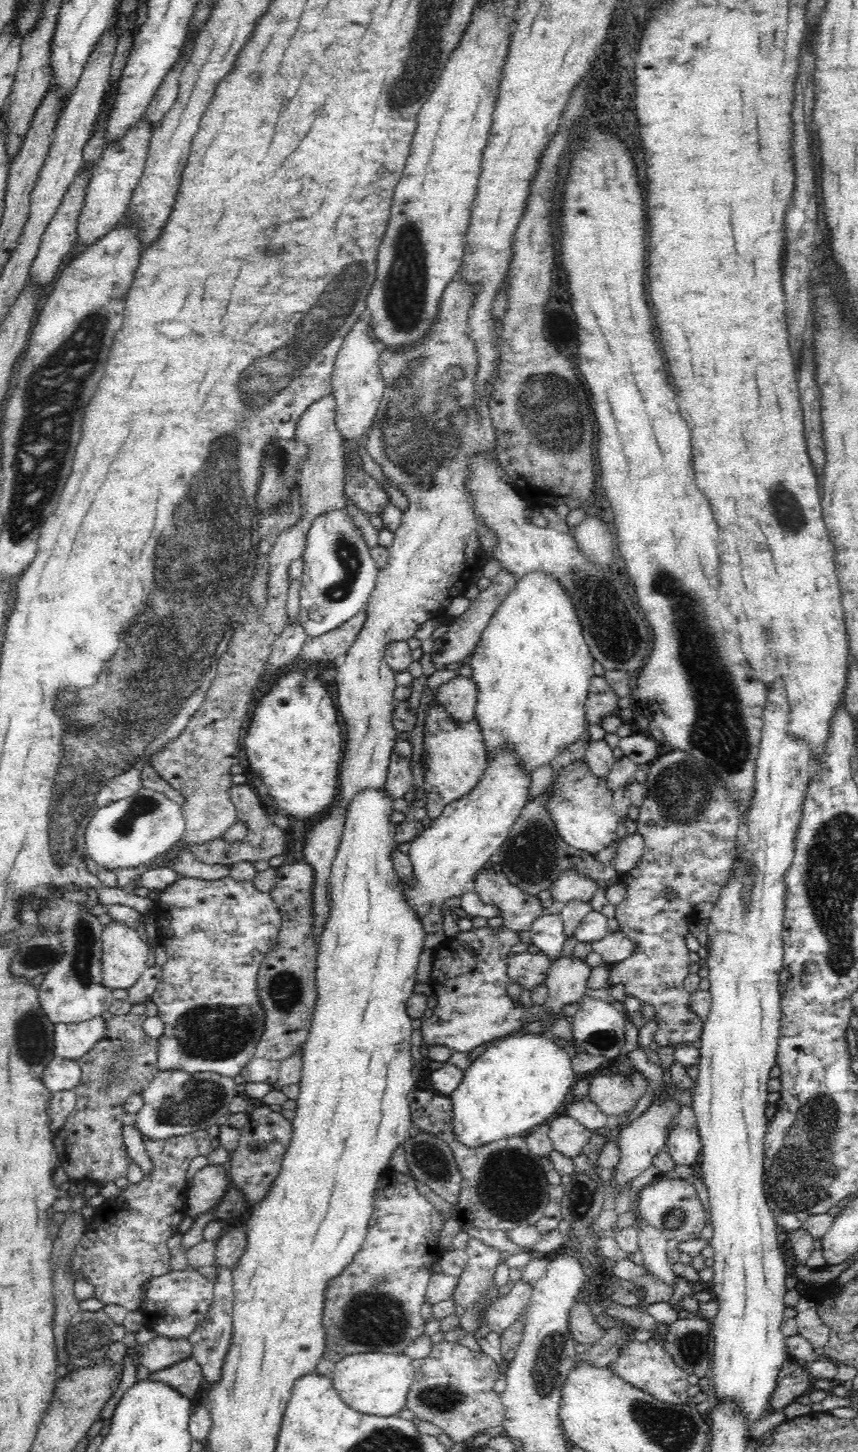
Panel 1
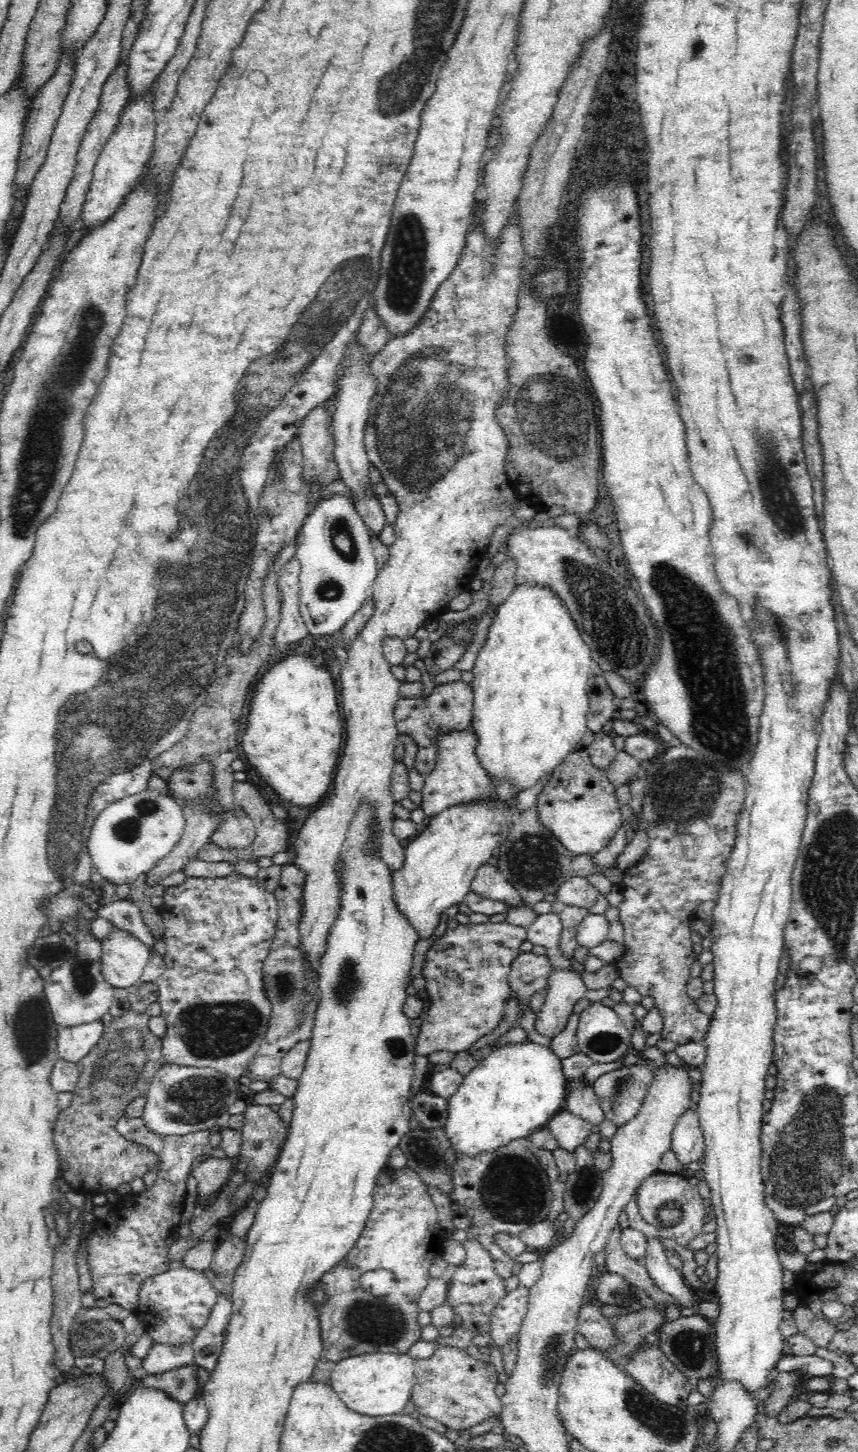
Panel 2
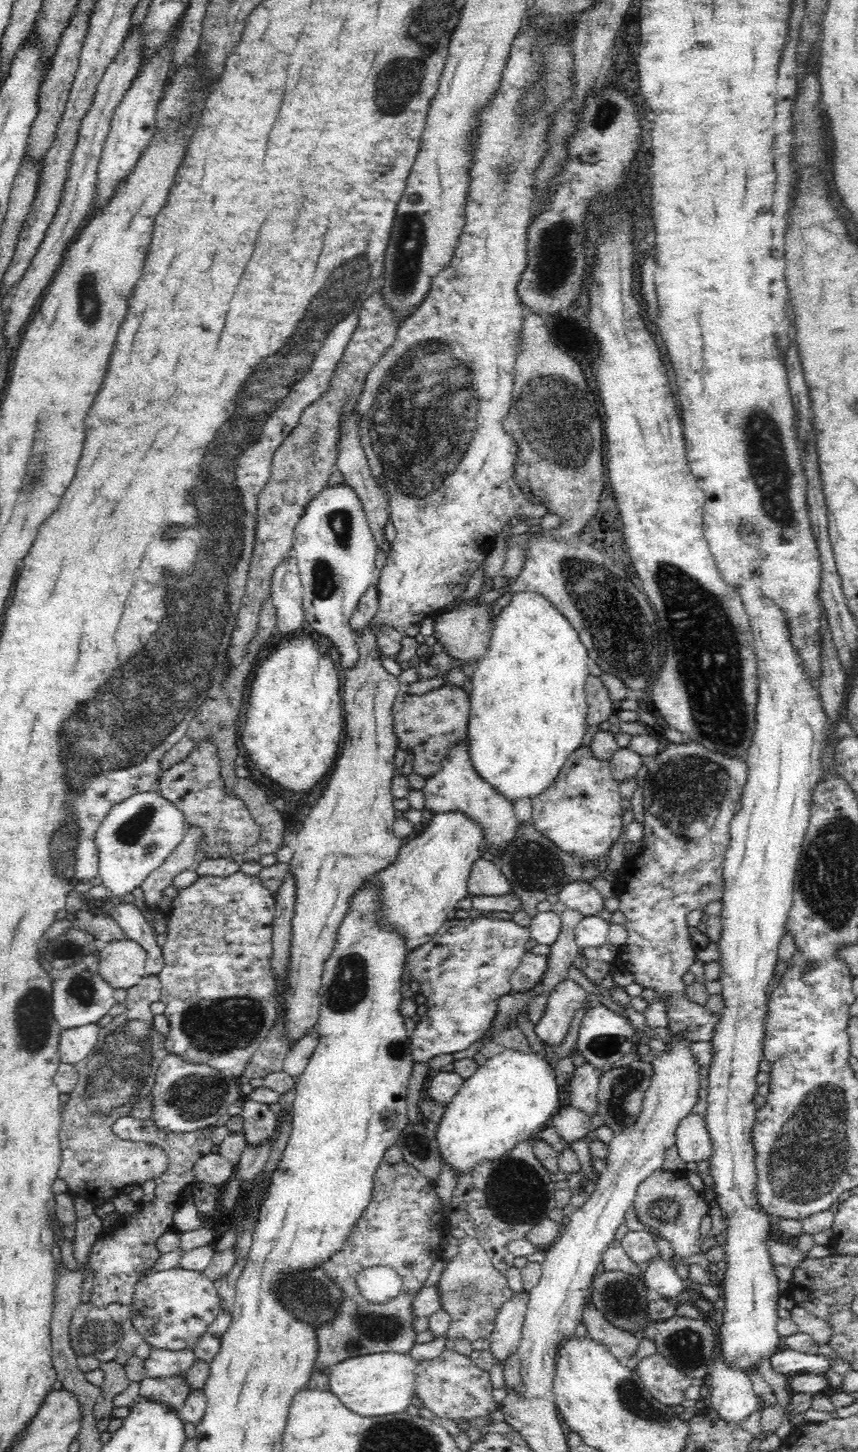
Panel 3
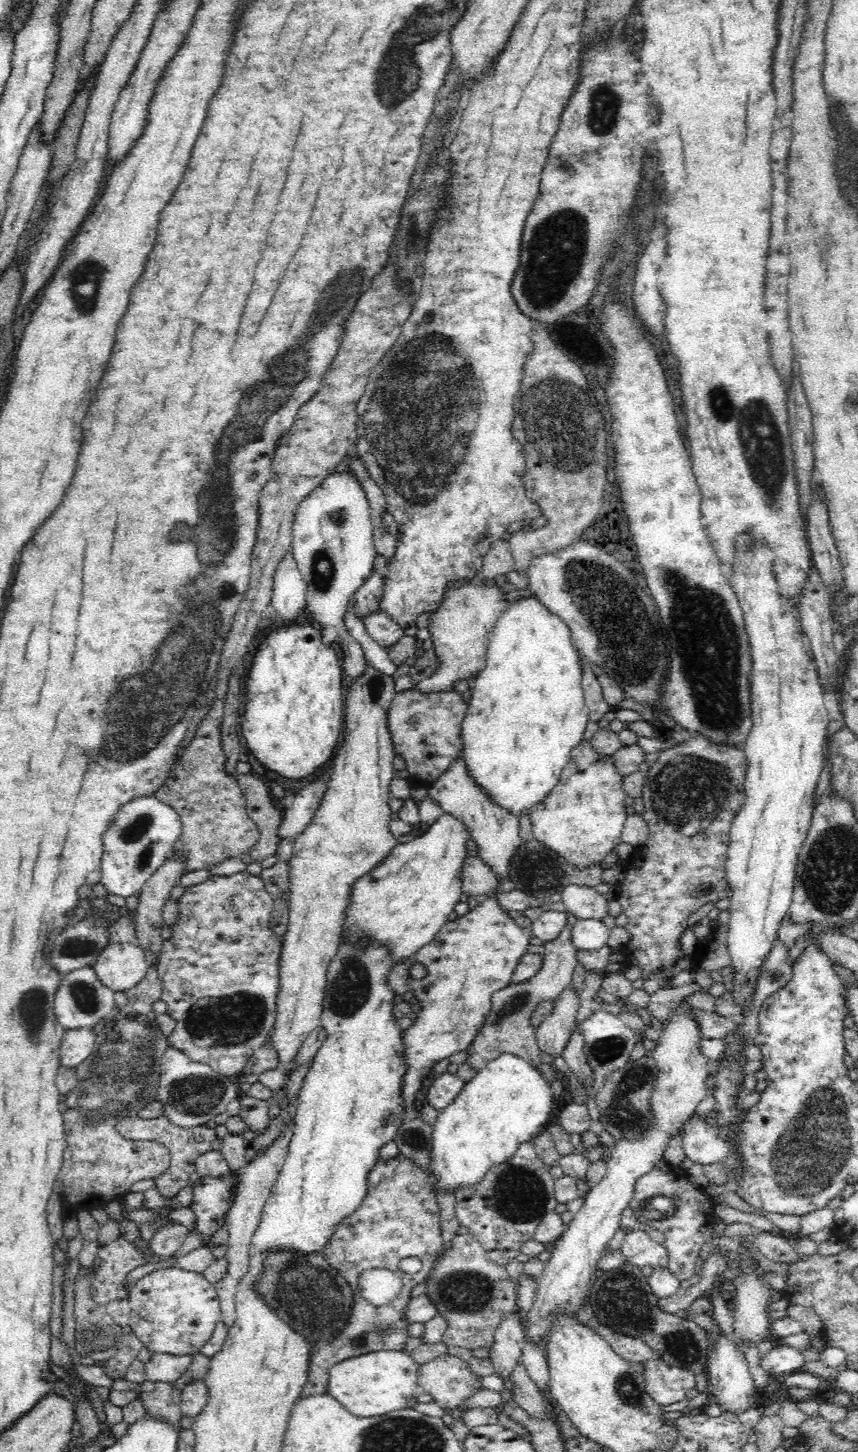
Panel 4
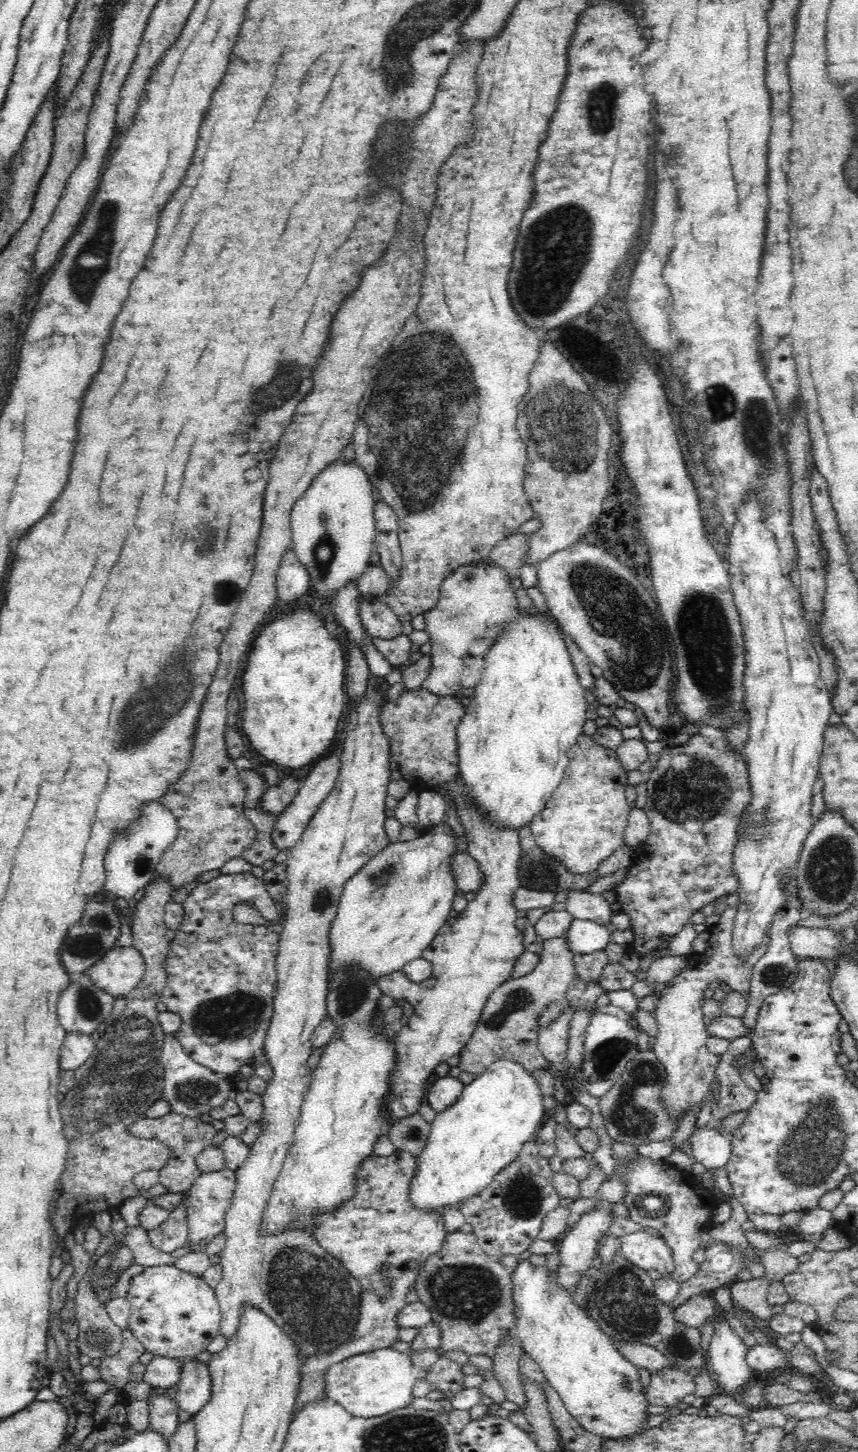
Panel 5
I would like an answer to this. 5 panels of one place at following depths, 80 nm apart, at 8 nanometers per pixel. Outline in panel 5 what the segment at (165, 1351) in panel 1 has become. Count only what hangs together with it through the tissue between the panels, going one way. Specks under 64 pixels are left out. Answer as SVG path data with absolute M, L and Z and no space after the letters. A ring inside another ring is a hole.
M154 1356L146 1365L143 1382L150 1384L153 1389L170 1389L181 1380L182 1364L185 1362L186 1359Z

